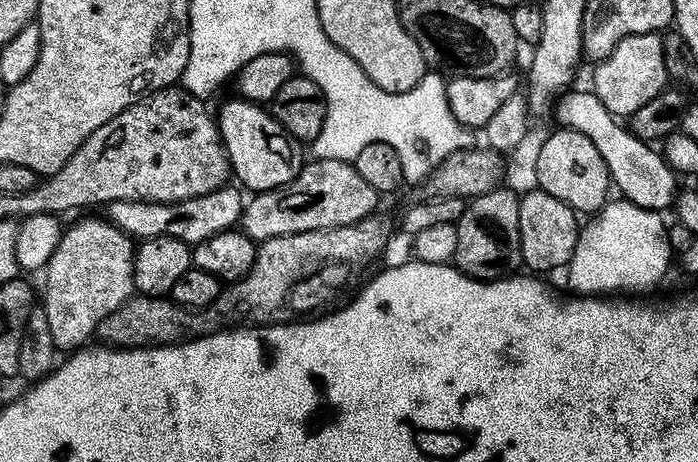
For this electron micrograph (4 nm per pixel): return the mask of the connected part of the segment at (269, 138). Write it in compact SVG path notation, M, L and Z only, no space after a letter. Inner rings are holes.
M243 98L228 100L218 112L218 127L220 129L220 138L224 142L224 148L228 152L228 162L230 172L233 177L241 180L239 183L245 189L249 188L249 193L255 194L280 188L288 184L299 174L300 169L306 163L306 152L300 141L294 139L288 131L272 117L271 111L267 107L253 104L252 101Z

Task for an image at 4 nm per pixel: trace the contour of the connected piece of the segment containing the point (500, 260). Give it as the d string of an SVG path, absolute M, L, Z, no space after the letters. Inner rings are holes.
M498 186L473 197L455 224L458 237L453 265L480 280L494 280L515 273L523 263L519 209L520 196L507 186Z

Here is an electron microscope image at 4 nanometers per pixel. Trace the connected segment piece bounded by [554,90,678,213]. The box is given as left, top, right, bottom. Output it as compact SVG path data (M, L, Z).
M569 90L563 93L555 105L554 116L560 119L559 123L563 127L578 130L578 134L586 134L586 138L590 138L590 142L598 146L598 154L602 154L606 162L611 183L615 191L616 188L620 191L617 193L623 199L658 213L663 213L664 208L673 207L678 195L677 173L672 171L672 167L665 162L657 149L655 152L651 143L639 140L610 110L606 110L595 92Z

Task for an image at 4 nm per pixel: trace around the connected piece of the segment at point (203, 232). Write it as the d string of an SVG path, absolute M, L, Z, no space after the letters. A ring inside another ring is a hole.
M225 186L210 194L202 194L198 198L190 198L177 204L159 204L149 200L115 200L107 205L106 216L117 228L121 228L133 238L169 236L191 246L219 232L235 229L239 225L246 200L245 197L240 197L239 187L232 187Z

